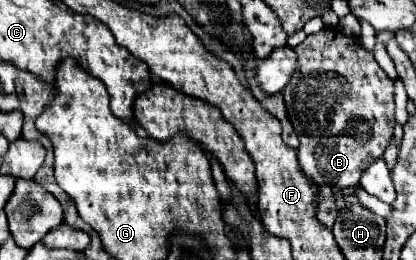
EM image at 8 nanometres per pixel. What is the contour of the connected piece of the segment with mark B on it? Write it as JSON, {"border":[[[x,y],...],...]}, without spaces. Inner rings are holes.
{"border":[[[323,28],[317,34],[307,36],[297,48],[299,66],[283,88],[285,106],[289,120],[299,136],[299,162],[301,170],[319,186],[357,186],[361,172],[371,164],[371,160],[379,158],[389,138],[393,136],[395,126],[395,104],[393,104],[393,80],[383,72],[383,68],[375,62],[371,52],[361,50],[357,38],[349,38],[335,28]]]}

